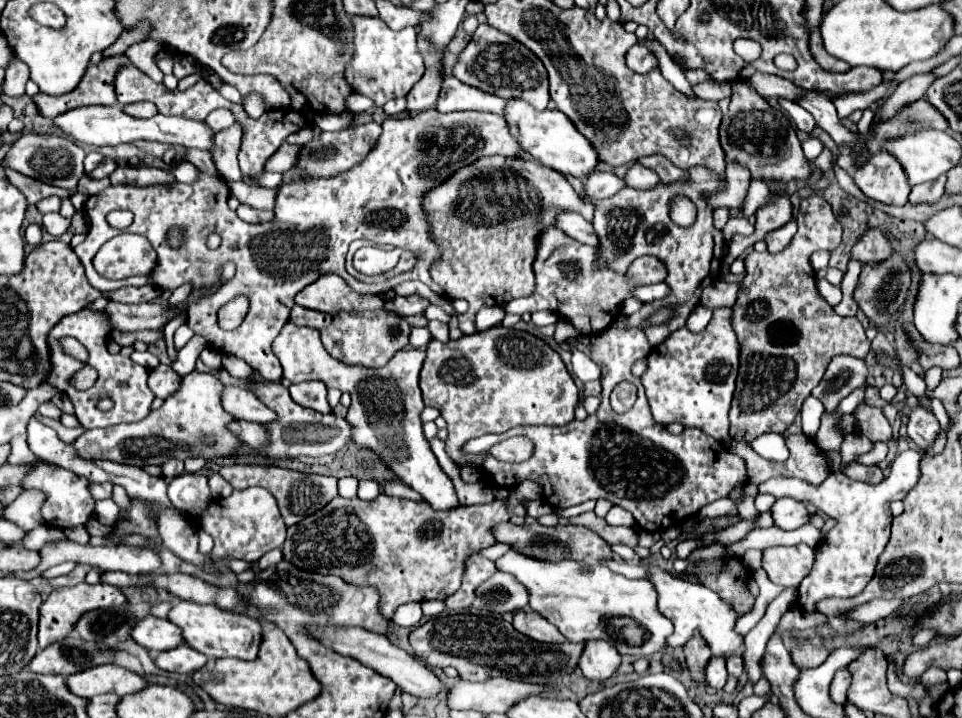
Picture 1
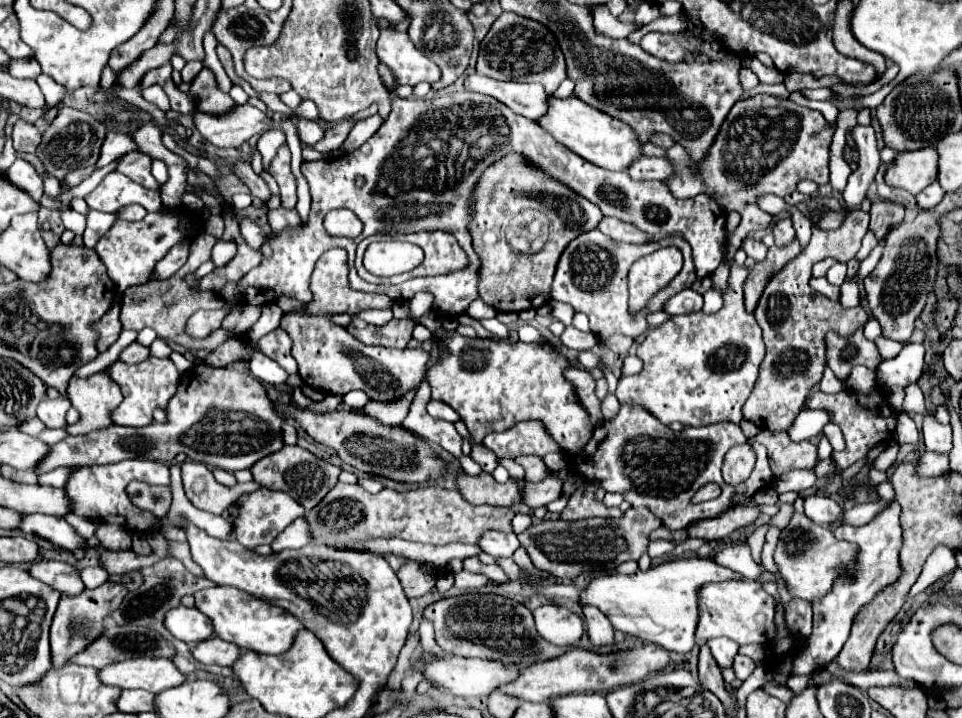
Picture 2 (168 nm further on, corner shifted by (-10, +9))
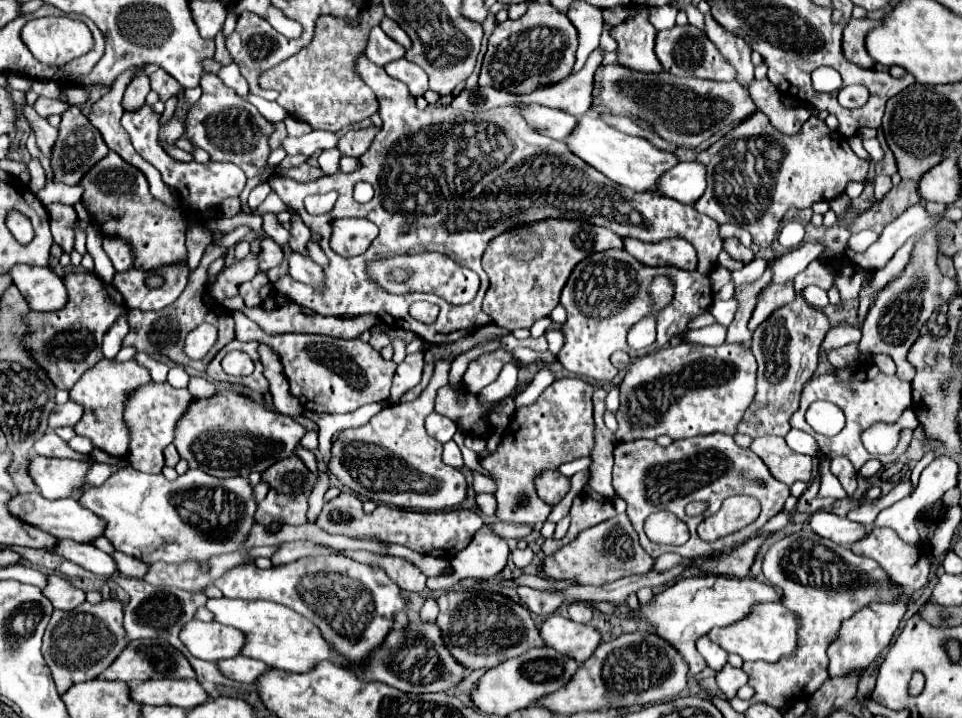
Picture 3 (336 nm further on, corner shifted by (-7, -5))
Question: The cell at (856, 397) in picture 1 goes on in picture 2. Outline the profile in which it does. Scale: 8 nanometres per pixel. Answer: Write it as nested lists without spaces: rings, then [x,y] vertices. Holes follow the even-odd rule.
[[[803,409],[793,425],[787,429],[791,435],[791,441],[803,441],[811,439],[815,435],[821,435],[825,423],[831,421],[831,411],[827,409]]]

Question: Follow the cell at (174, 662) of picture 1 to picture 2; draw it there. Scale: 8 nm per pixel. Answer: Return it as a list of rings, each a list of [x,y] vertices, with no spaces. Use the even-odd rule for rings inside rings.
[[[209,637],[191,649],[191,655],[205,665],[233,665],[241,655],[239,647],[219,637]]]

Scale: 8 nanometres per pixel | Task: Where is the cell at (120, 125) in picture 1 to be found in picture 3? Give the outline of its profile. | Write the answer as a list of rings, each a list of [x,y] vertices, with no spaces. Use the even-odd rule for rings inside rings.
[[[312,131],[310,135],[304,135],[304,137],[294,137],[294,139],[286,137],[282,141],[282,145],[288,151],[288,155],[302,153],[302,155],[310,157],[316,151],[338,147],[338,141],[340,141],[338,133],[332,133],[332,131]]]

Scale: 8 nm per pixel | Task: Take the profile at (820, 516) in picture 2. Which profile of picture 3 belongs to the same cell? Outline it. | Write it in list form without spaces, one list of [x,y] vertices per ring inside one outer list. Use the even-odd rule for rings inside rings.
[[[828,511],[814,513],[810,525],[820,537],[832,539],[834,543],[840,543],[846,547],[852,547],[852,543],[858,543],[860,539],[864,539],[864,533],[868,533],[862,523],[850,521],[846,517],[838,517]]]

